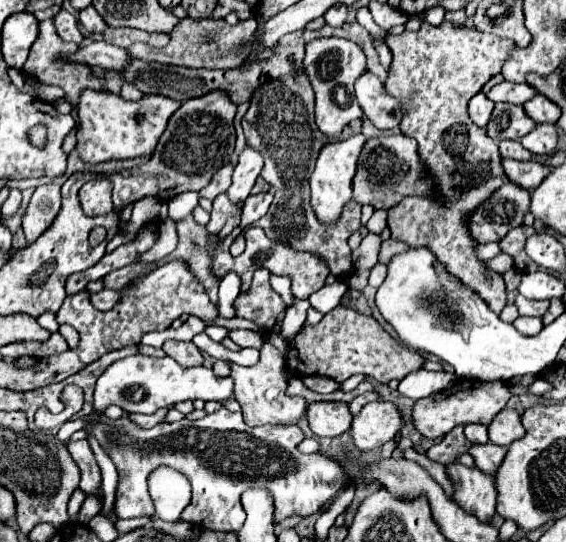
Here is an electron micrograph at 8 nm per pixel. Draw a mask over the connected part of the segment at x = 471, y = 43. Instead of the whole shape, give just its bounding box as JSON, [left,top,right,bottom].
[386,21,514,315]

